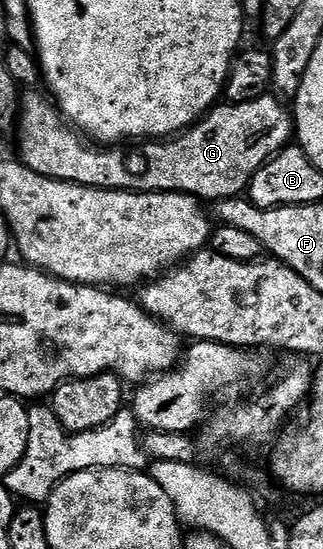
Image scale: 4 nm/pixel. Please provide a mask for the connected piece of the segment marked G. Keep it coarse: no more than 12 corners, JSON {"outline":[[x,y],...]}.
{"outline":[[276,96],[221,103],[133,147],[86,139],[19,97],[19,160],[128,193],[240,197],[294,140]]}

